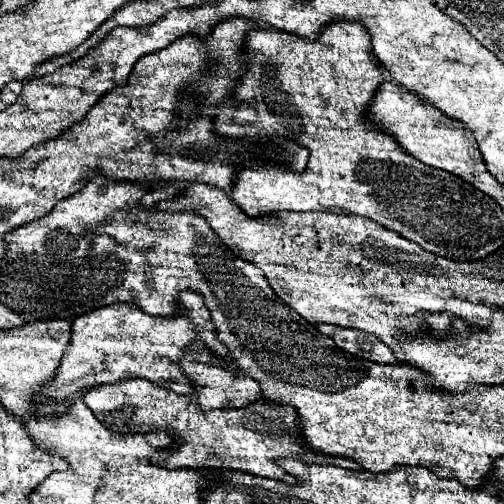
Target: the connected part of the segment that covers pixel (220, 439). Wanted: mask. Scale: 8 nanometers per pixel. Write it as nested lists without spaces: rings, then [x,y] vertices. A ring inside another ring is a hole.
[[[132,378],[118,384],[100,384],[82,394],[86,406],[94,412],[94,416],[102,425],[120,434],[140,434],[140,432],[156,432],[162,430],[172,436],[172,448],[162,448],[156,452],[156,458],[150,462],[162,468],[230,468],[256,476],[266,476],[282,482],[294,484],[294,476],[286,474],[276,460],[278,458],[298,458],[296,456],[296,416],[292,416],[292,408],[288,412],[280,412],[280,408],[268,408],[268,404],[252,402],[246,408],[228,408],[228,410],[210,410],[202,412],[192,396],[178,396],[176,392],[168,392],[150,384],[148,380]]]

